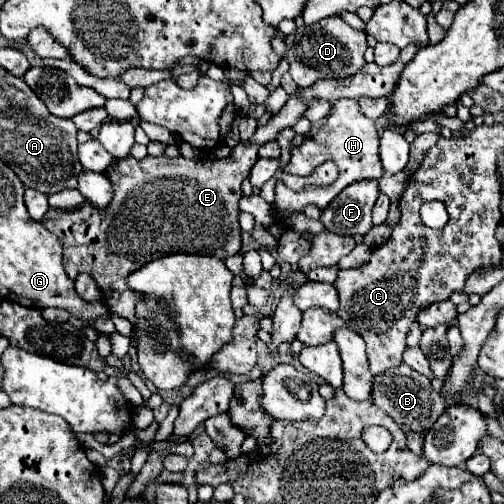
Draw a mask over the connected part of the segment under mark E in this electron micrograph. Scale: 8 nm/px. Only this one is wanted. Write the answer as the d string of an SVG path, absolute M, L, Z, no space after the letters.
M410 44L406 48L402 48L398 62L390 64L390 66L378 66L378 64L366 64L358 74L344 78L344 80L322 80L316 82L314 86L310 86L310 90L300 90L300 94L292 94L286 104L280 108L278 114L270 116L270 120L266 124L260 124L256 134L246 140L240 142L236 148L232 148L232 154L228 158L204 158L204 160L188 160L188 158L168 158L168 156L146 156L144 160L136 160L132 156L114 160L114 166L110 166L110 170L106 170L104 174L110 178L112 186L114 186L114 198L106 208L96 208L94 204L90 204L88 200L80 206L80 208L72 208L72 210L56 210L50 208L46 212L46 218L42 220L42 224L46 226L46 230L50 230L52 234L58 236L58 240L62 242L64 248L64 258L62 264L68 270L70 278L76 280L76 276L80 272L90 274L98 288L102 290L102 302L108 306L110 314L122 316L130 322L136 322L136 306L138 302L142 302L142 294L138 294L136 290L130 290L126 286L126 276L130 276L130 272L146 266L152 260L158 260L166 254L176 254L176 252L190 252L190 254L212 254L218 256L220 260L236 254L242 248L240 242L240 226L238 226L238 200L242 198L242 180L250 174L250 168L256 162L256 154L258 148L268 142L268 140L276 140L278 132L284 128L292 128L304 114L306 114L306 106L314 100L314 98L324 98L330 104L334 104L338 98L382 98L382 96L390 96L392 90L398 84L398 78L404 70L404 66L414 58L414 54L420 50L418 44Z

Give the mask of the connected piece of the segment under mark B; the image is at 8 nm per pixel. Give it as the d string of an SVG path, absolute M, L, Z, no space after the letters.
M404 362L400 366L396 366L394 370L386 370L378 376L374 376L374 386L372 386L370 400L372 400L374 406L378 406L390 418L394 418L394 422L404 430L404 434L408 438L408 448L418 456L422 456L422 440L424 440L426 430L446 410L446 402L432 388L430 380L426 376L418 374L416 370L412 370L410 366L406 366Z

